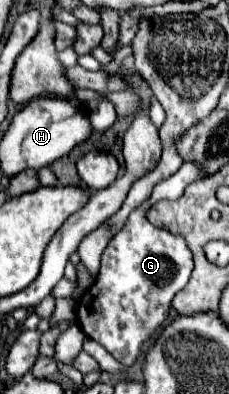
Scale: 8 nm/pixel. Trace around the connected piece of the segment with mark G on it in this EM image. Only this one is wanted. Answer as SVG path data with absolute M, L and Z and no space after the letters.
M182 164L180 170L152 190L152 196L134 208L122 230L108 242L102 254L102 266L94 284L78 300L78 324L84 334L100 342L120 364L130 366L138 358L142 344L150 340L166 322L170 302L180 292L194 268L192 252L182 234L170 234L148 222L148 210L162 198L178 198L188 184L200 180L198 166Z

